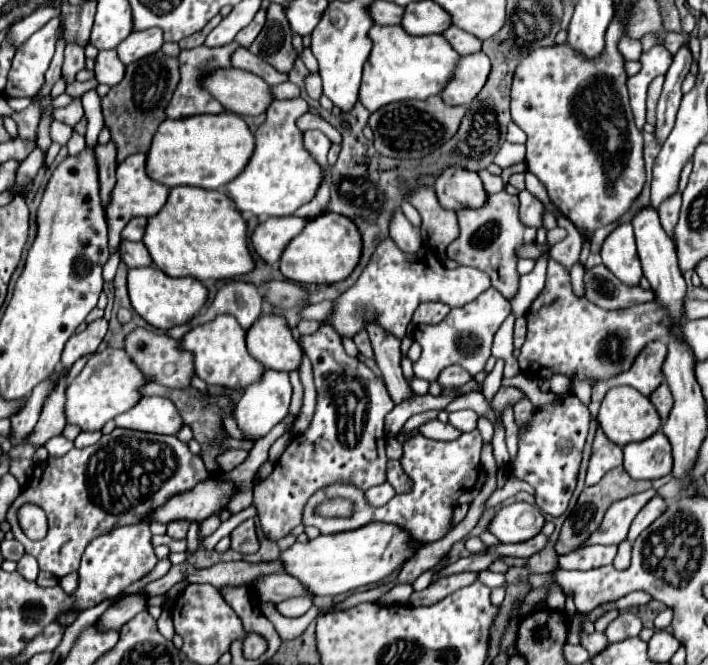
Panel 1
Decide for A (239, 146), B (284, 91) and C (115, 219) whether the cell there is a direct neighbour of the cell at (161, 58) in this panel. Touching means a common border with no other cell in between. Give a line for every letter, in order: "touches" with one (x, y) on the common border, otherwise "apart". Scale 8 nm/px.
A: touches (153, 135)
B: apart
C: touches (132, 154)

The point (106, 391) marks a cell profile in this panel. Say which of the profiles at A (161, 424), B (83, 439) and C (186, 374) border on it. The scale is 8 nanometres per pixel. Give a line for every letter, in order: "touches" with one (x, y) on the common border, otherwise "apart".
A: touches (129, 409)
B: touches (91, 430)
C: touches (137, 365)

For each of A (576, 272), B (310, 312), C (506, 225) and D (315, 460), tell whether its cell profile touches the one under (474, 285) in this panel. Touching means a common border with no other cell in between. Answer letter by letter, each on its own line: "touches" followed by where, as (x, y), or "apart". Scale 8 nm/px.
A: apart
B: touches (332, 312)
C: touches (479, 270)
D: touches (334, 328)

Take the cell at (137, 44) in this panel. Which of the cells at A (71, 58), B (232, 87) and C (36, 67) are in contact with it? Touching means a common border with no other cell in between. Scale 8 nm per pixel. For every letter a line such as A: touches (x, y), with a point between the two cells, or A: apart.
A: apart
B: apart
C: apart

